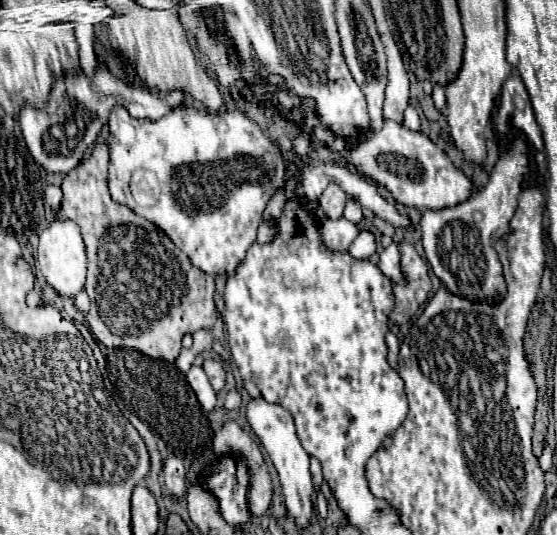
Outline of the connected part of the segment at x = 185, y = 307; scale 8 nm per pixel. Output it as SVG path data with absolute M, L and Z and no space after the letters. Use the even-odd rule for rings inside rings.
M101 142L93 148L87 160L81 160L63 180L63 200L55 210L55 218L73 220L83 234L87 250L87 282L85 290L91 298L91 310L87 314L93 336L107 348L133 348L151 358L175 362L181 350L181 338L199 328L211 328L217 320L215 308L215 280L213 276L195 268L189 258L167 238L155 224L137 216L123 204L117 204L107 190L107 164L109 146Z

